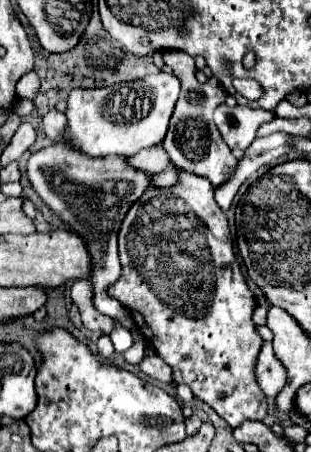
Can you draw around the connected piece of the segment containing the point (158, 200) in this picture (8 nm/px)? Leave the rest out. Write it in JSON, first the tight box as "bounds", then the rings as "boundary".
{"bounds":[109,171,267,427],"boundary":[[[179,171],[181,181],[175,187],[169,189],[149,189],[143,199],[135,201],[133,207],[129,209],[127,217],[123,219],[121,231],[119,231],[119,257],[121,257],[121,265],[123,265],[123,275],[119,277],[117,283],[113,283],[109,287],[109,295],[119,299],[123,307],[127,307],[131,311],[131,317],[135,321],[135,325],[139,327],[139,331],[145,335],[145,341],[157,351],[157,355],[171,367],[173,371],[173,381],[175,383],[185,383],[191,387],[193,395],[201,401],[205,401],[211,409],[215,409],[231,427],[239,427],[243,421],[263,421],[267,417],[267,397],[265,393],[259,389],[257,379],[255,379],[255,365],[257,365],[257,355],[261,351],[263,339],[259,337],[255,323],[251,319],[253,309],[257,307],[255,301],[255,293],[249,291],[247,283],[245,283],[245,275],[243,269],[237,261],[235,249],[233,249],[233,235],[229,231],[229,223],[225,213],[219,209],[219,205],[215,203],[215,189],[211,183],[207,183],[207,179],[191,175],[187,171]]]}

